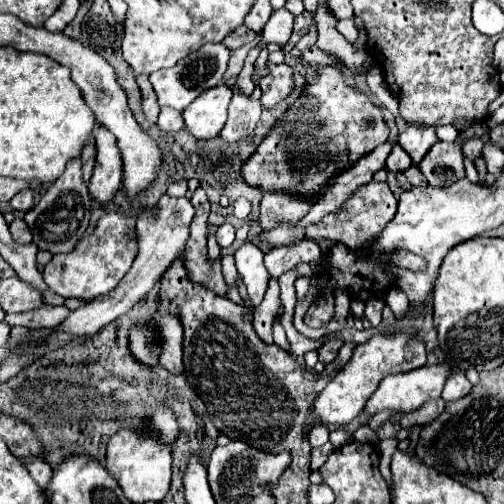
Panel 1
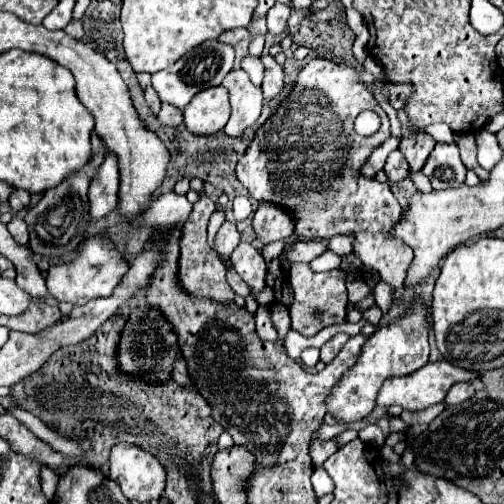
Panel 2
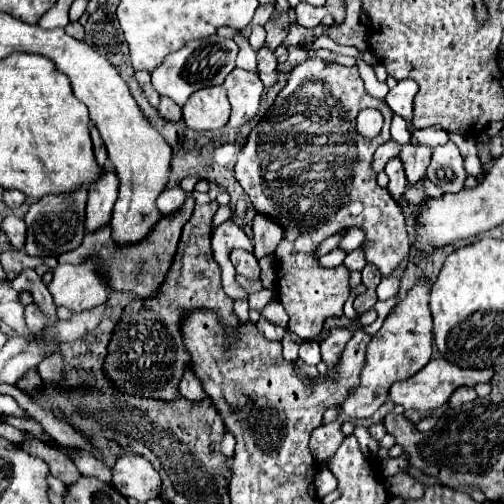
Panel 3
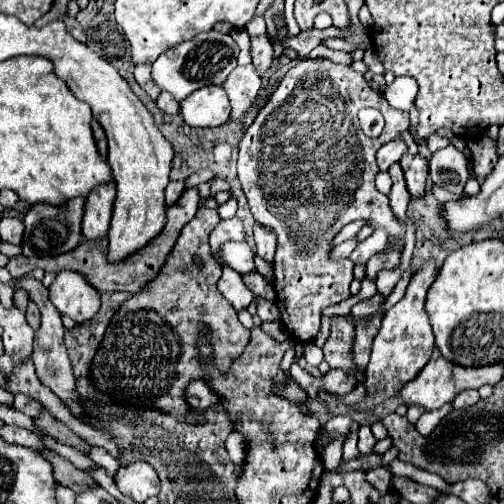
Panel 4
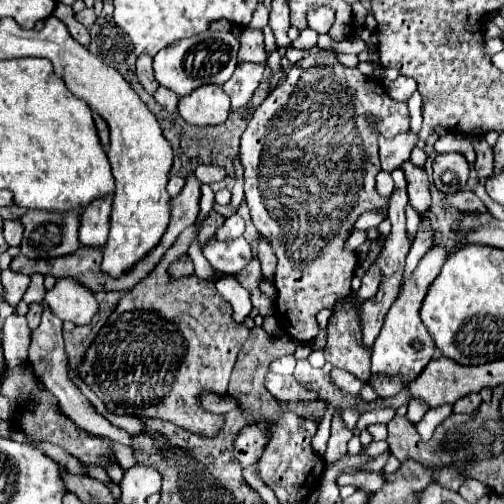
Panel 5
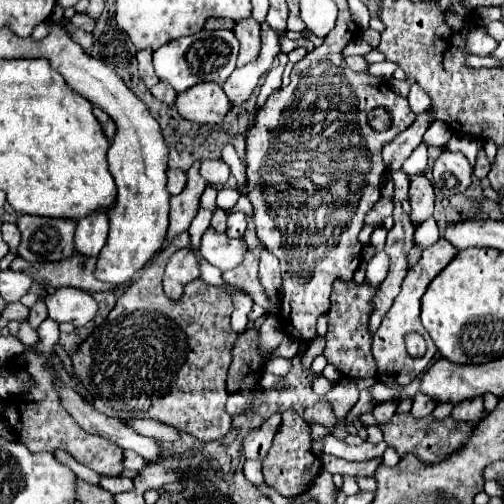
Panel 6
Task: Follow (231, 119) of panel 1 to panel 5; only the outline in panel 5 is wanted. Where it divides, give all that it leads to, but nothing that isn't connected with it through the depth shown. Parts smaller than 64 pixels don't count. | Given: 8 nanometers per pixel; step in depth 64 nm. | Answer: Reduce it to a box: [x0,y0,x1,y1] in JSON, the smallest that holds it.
[222,64,266,112]

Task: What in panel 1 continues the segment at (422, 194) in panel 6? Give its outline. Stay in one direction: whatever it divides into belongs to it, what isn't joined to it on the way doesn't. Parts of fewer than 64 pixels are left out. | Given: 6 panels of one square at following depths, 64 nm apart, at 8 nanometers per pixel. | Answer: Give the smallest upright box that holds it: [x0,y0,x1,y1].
[398,124,438,164]

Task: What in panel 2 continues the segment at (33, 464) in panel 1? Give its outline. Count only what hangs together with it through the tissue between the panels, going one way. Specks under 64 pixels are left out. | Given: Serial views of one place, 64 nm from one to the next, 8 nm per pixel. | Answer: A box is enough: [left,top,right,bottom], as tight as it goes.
[40,466,58,502]

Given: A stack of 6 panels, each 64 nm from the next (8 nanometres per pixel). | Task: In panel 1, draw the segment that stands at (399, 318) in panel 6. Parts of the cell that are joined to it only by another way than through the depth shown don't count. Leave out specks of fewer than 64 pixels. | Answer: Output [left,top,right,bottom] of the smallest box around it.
[312,332,426,426]

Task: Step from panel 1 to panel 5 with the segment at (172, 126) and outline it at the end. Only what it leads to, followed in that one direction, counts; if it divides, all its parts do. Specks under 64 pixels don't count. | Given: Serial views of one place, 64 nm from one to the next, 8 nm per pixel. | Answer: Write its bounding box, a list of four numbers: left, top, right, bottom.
[154,86,178,112]

